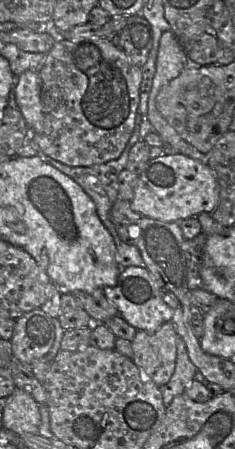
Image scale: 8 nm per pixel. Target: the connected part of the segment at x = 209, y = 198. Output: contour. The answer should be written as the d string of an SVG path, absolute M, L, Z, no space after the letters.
M166 154L150 159L138 175L130 204L132 210L143 217L179 223L187 218L197 218L203 212L211 214L219 204L219 194L219 184L206 162L183 154Z

